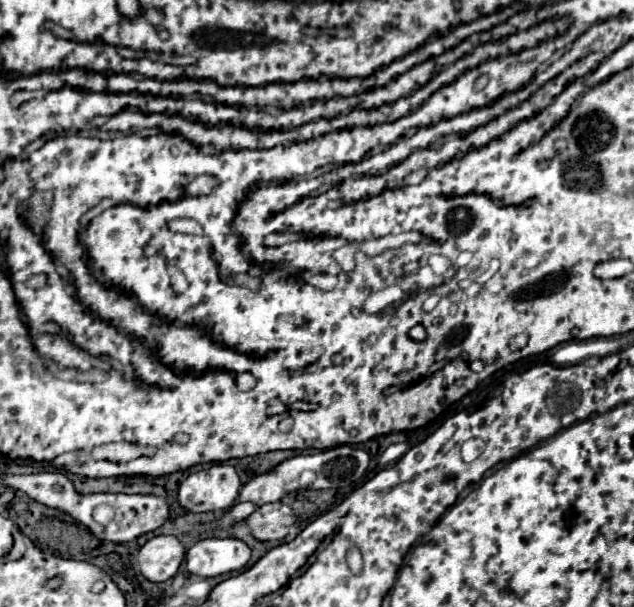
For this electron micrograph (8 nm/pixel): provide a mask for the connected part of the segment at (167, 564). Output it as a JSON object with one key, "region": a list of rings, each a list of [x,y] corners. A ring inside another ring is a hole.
{"region":[[[155,536],[137,554],[141,574],[151,582],[173,578],[185,558],[185,548],[175,536]]]}

